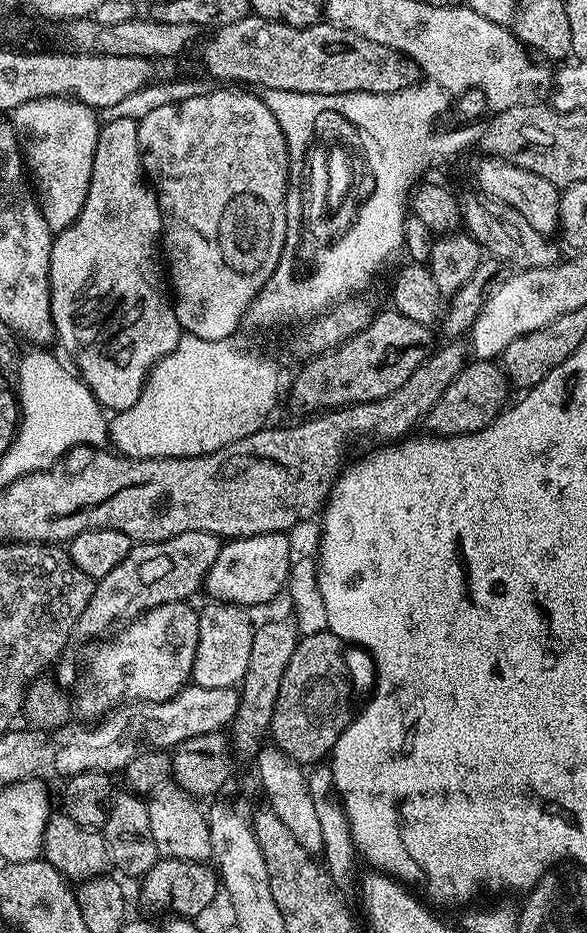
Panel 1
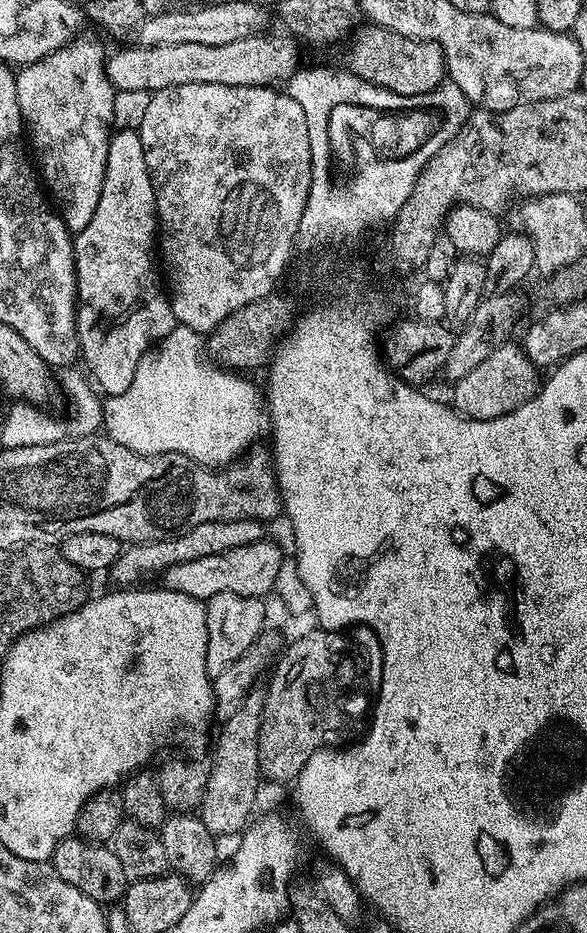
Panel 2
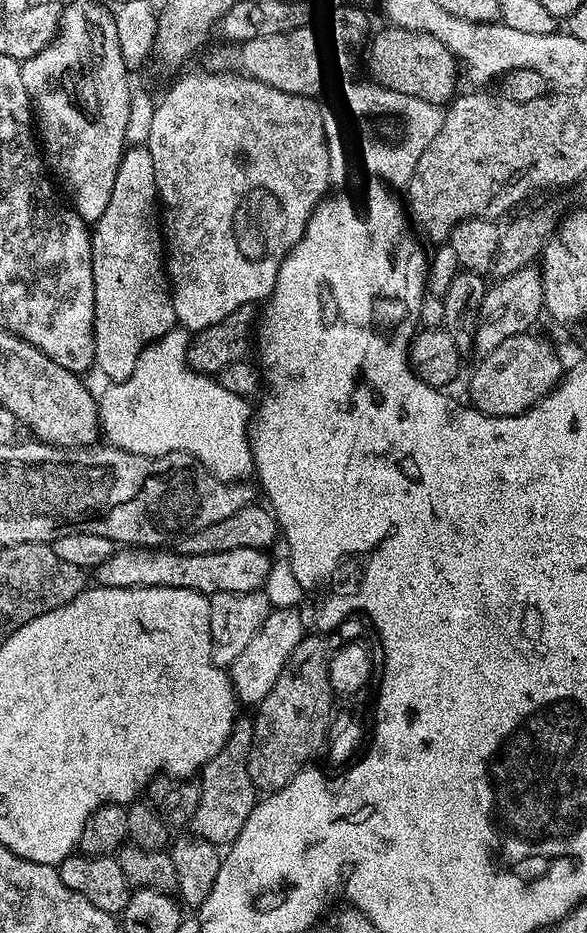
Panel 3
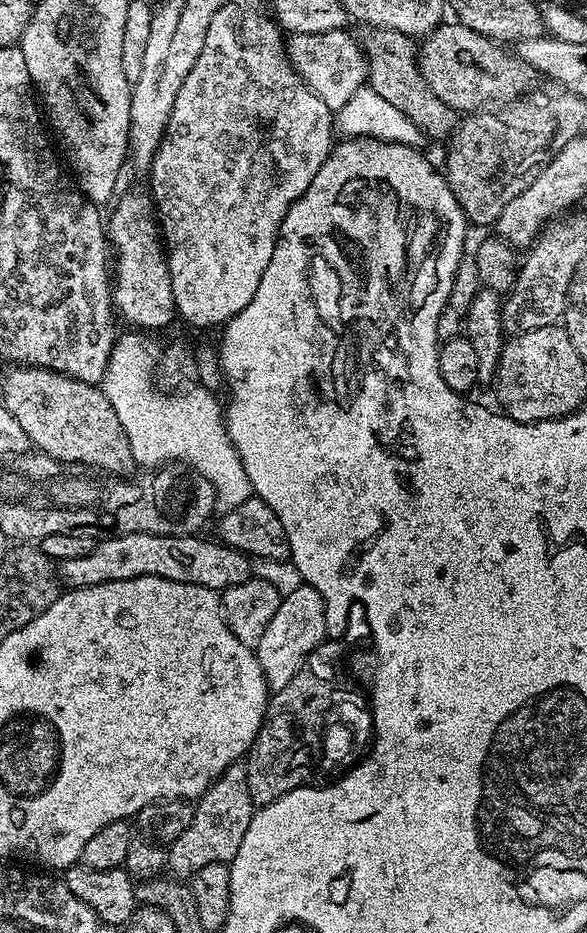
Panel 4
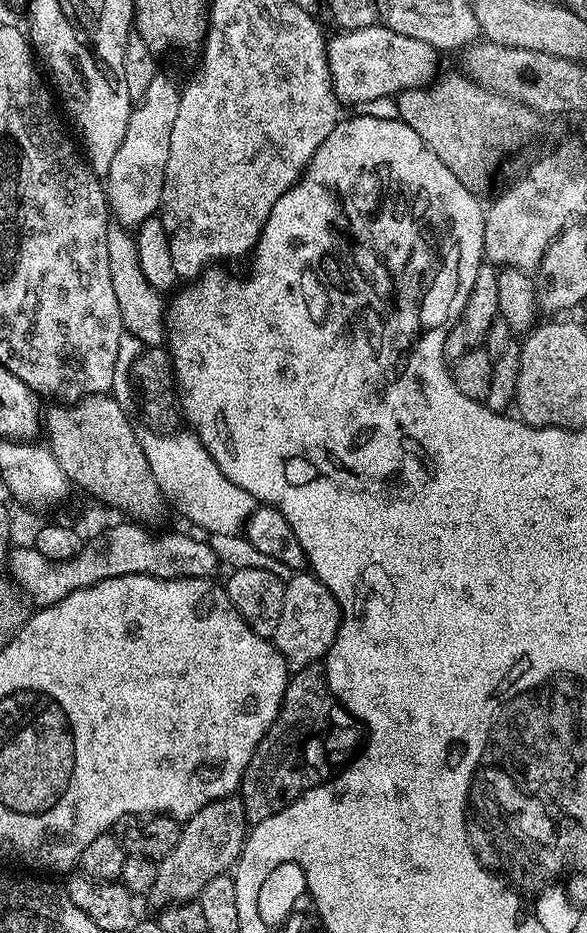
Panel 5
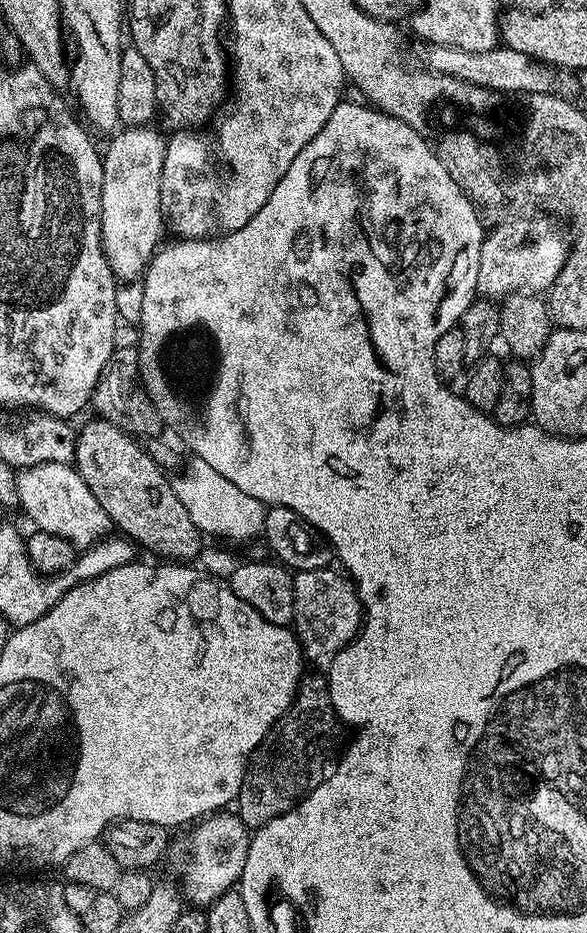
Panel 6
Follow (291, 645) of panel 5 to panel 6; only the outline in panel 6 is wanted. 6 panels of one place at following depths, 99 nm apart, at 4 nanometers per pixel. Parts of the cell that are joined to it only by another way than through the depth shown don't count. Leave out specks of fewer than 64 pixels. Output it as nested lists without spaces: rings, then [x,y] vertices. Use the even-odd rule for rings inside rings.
[[[329,566],[318,570],[302,570],[292,578],[294,590],[294,614],[292,624],[300,647],[309,661],[324,660],[336,655],[360,635],[360,626],[364,623],[365,605],[361,604],[356,585],[343,571],[335,572]]]

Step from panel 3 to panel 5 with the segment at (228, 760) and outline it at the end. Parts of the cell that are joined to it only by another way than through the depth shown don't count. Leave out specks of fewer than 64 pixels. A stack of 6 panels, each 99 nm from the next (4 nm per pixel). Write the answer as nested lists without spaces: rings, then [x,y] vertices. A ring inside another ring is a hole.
[[[238,796],[208,803],[183,823],[177,845],[157,863],[154,886],[147,893],[147,900],[156,910],[195,901],[210,879],[225,875],[235,867],[247,833],[245,806]]]

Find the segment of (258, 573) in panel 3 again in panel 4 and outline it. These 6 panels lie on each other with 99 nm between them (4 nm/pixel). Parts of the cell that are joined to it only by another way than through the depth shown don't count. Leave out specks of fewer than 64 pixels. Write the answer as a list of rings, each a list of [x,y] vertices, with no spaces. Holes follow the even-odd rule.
[[[137,532],[121,536],[109,535],[104,540],[101,539],[96,548],[90,550],[90,554],[82,554],[82,558],[59,561],[58,575],[69,589],[98,586],[106,582],[122,582],[143,576],[157,576],[217,590],[227,590],[230,586],[246,582],[253,575],[253,561],[245,553],[215,539],[200,539],[199,535],[163,536]]]

